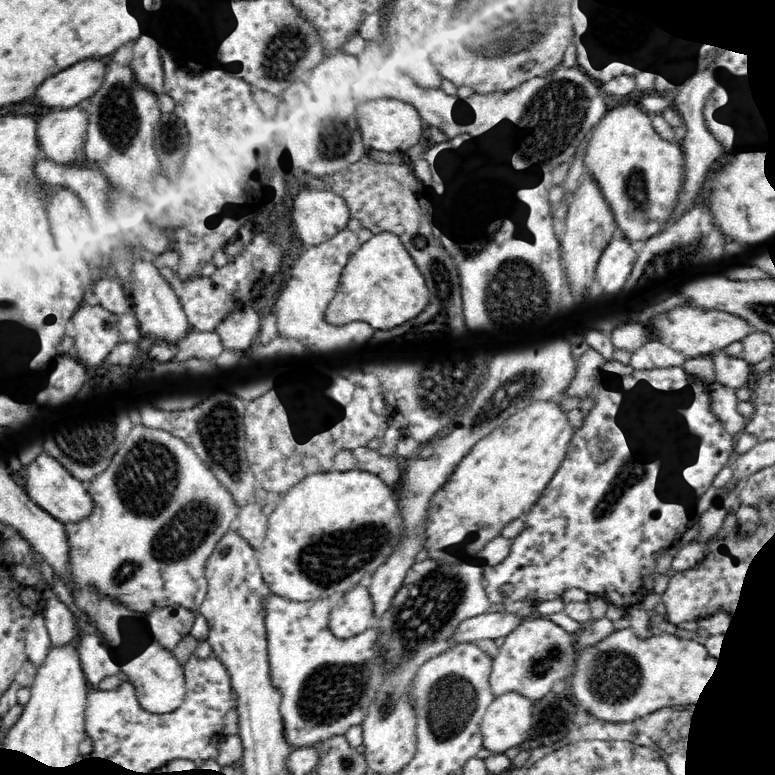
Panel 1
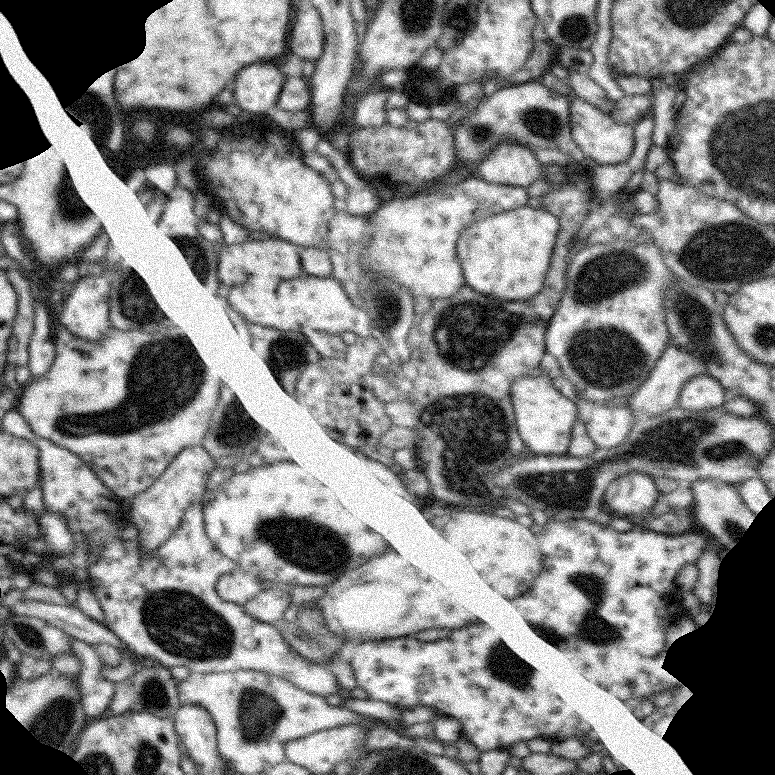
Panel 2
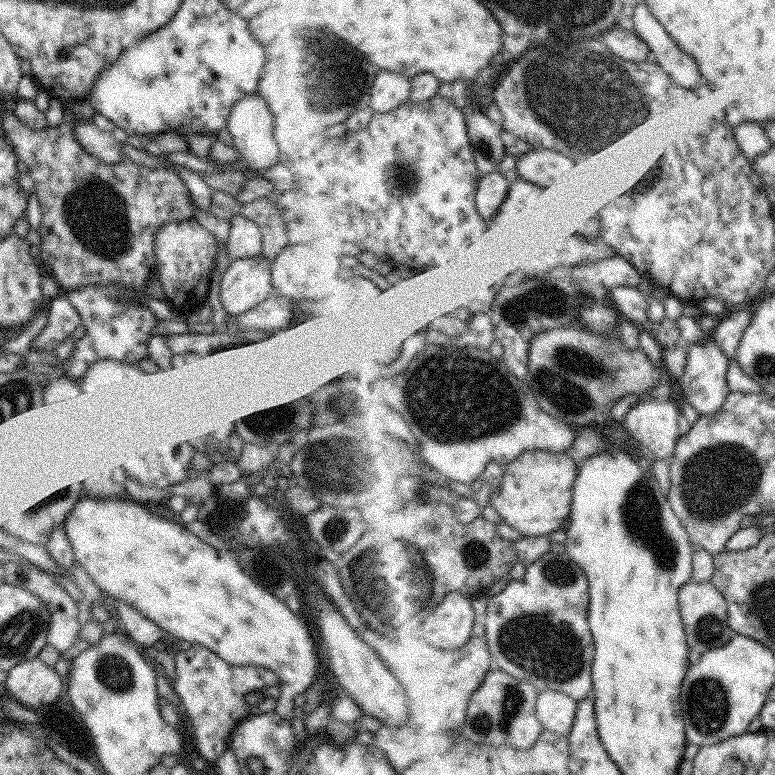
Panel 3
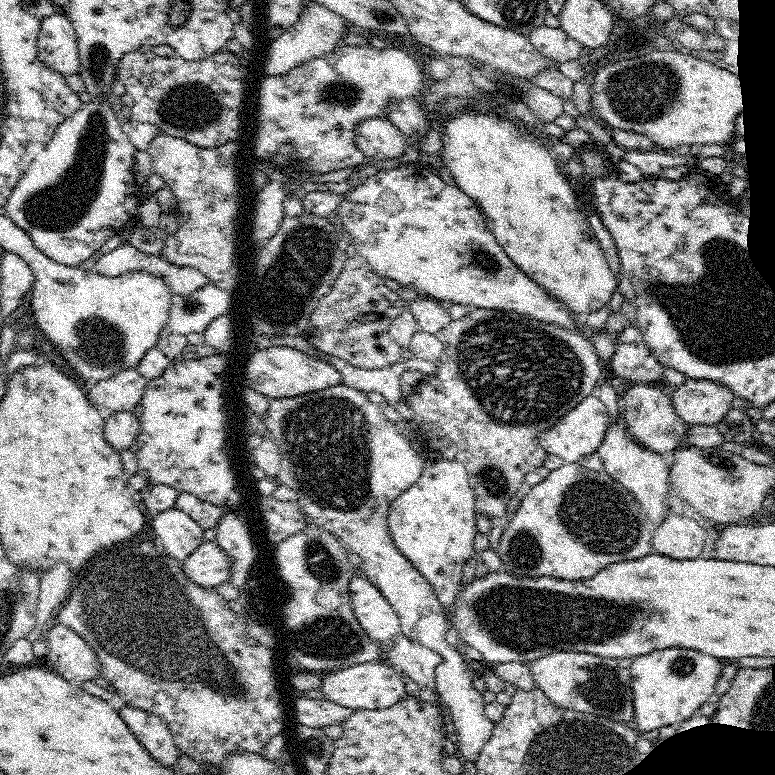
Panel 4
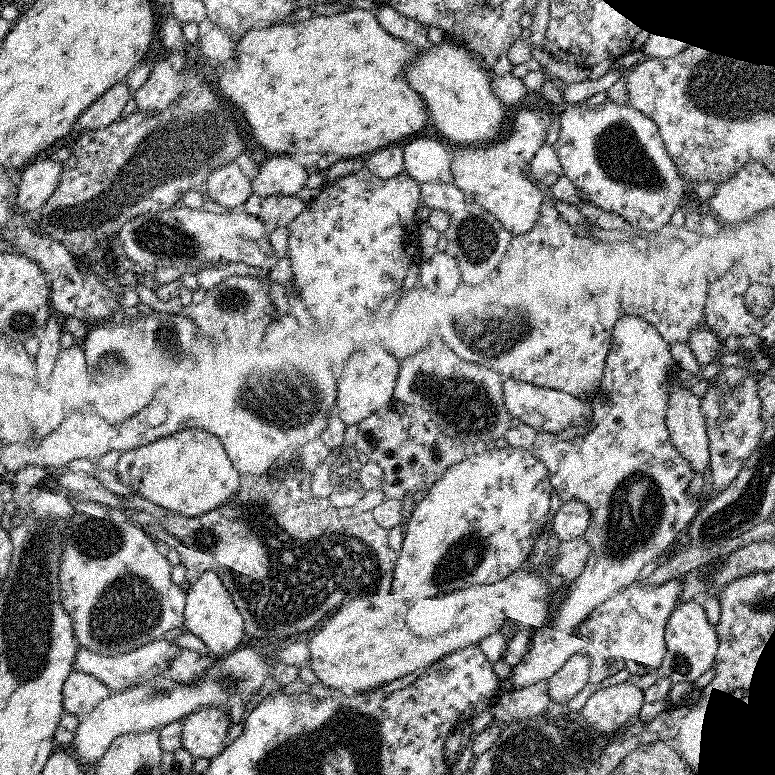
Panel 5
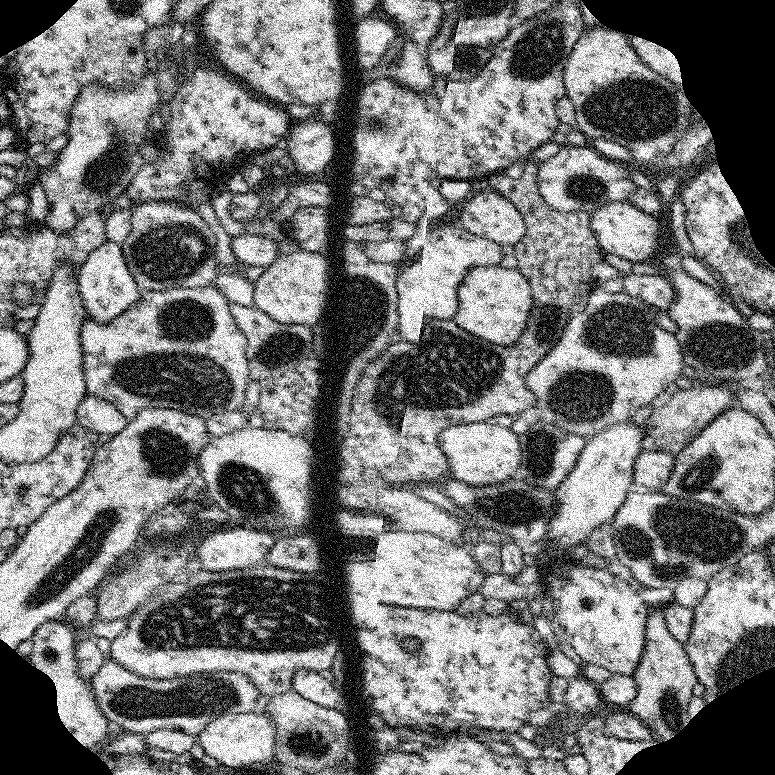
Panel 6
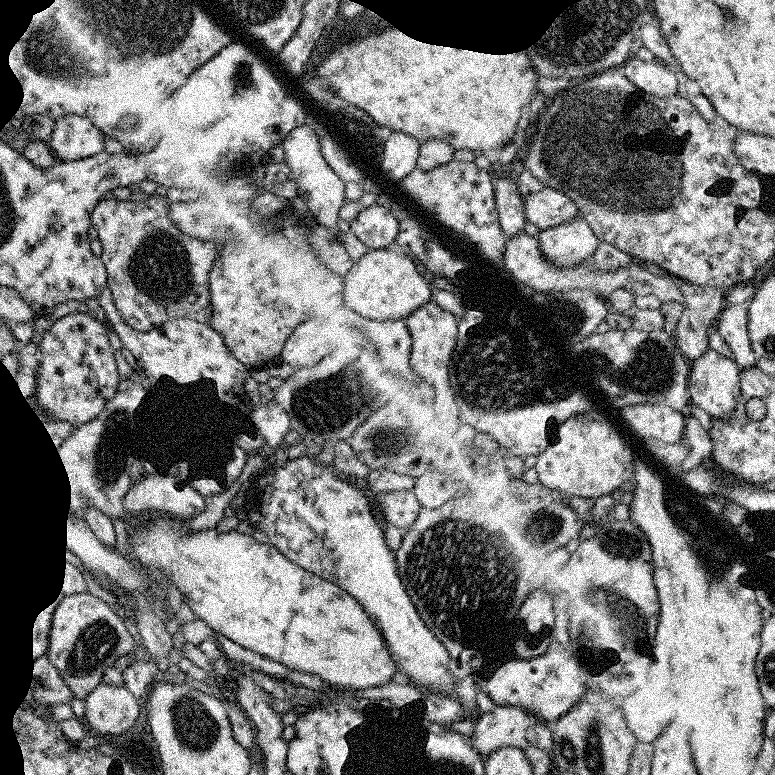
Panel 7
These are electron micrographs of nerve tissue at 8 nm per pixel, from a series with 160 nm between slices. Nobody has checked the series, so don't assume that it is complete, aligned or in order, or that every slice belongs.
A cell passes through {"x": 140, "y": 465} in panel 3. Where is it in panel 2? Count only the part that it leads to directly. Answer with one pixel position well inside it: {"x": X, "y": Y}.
{"x": 239, "y": 588}

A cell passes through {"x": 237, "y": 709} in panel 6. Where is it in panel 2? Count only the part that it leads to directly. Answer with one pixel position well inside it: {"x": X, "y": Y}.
{"x": 251, "y": 715}

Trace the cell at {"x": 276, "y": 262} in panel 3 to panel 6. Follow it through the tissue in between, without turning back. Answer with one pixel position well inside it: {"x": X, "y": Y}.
{"x": 300, "y": 289}

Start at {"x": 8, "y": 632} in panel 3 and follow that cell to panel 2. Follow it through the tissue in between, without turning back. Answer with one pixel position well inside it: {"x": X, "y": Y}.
{"x": 195, "y": 728}

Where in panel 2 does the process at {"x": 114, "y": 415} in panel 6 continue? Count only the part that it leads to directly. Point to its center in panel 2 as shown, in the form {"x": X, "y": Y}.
{"x": 167, "y": 607}

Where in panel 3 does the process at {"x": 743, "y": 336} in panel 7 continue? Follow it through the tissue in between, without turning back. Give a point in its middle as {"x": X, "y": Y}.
{"x": 726, "y": 335}

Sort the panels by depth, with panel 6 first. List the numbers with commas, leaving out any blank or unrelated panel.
6, 1, 2, 5, 4, 7, 3

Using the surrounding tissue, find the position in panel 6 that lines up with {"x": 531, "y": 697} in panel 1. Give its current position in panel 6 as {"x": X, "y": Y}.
{"x": 269, "y": 747}

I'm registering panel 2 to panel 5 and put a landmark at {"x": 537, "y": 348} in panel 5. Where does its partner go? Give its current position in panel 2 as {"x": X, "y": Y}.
{"x": 146, "y": 431}

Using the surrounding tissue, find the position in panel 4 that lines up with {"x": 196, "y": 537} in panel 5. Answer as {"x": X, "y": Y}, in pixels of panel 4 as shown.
{"x": 498, "y": 505}

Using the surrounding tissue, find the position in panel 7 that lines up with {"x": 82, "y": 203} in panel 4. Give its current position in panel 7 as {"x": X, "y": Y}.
{"x": 231, "y": 118}

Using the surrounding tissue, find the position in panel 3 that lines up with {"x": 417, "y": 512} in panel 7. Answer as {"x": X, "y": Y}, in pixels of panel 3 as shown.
{"x": 358, "y": 528}

